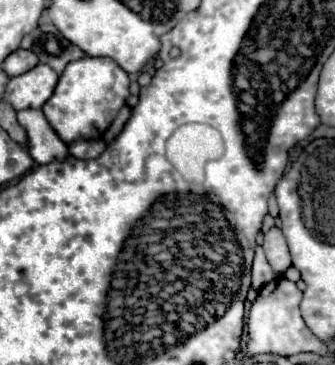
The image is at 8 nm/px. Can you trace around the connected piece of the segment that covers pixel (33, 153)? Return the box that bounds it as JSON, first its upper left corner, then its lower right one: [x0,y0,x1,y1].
[18,109,68,163]

